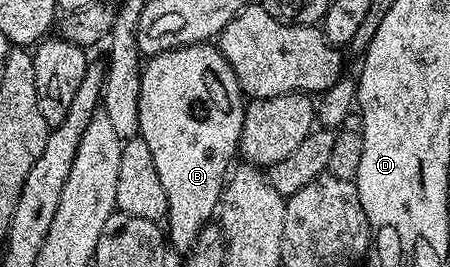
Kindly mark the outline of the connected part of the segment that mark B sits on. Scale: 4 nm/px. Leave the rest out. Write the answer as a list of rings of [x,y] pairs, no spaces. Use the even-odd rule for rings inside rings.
[[[214,43],[186,44],[183,48],[173,48],[146,61],[141,76],[138,135],[145,146],[149,146],[149,154],[153,154],[153,166],[157,166],[157,176],[165,186],[165,232],[172,249],[190,250],[200,230],[216,215],[221,204],[225,177],[229,172],[227,163],[239,152],[244,111],[245,97],[235,71]]]

